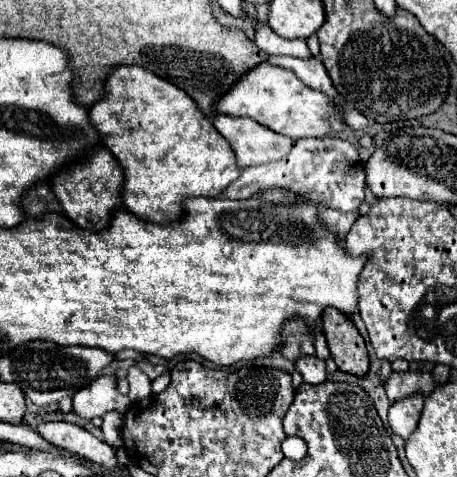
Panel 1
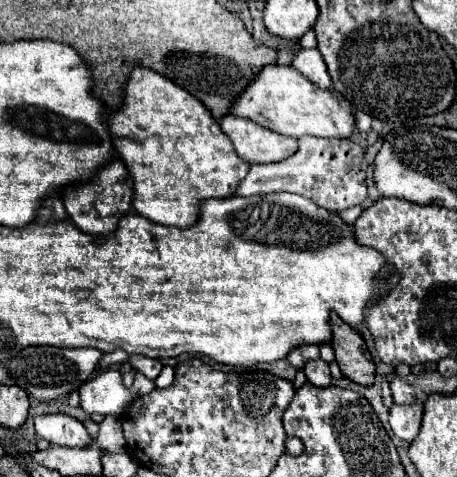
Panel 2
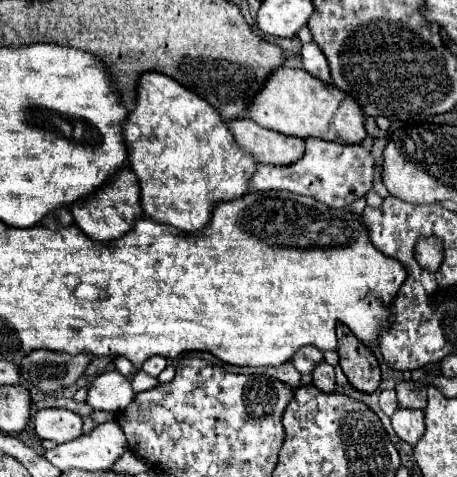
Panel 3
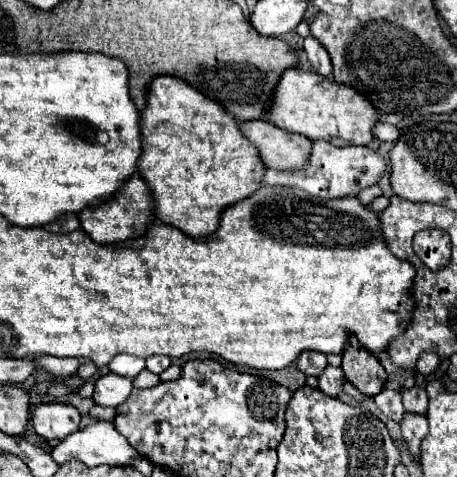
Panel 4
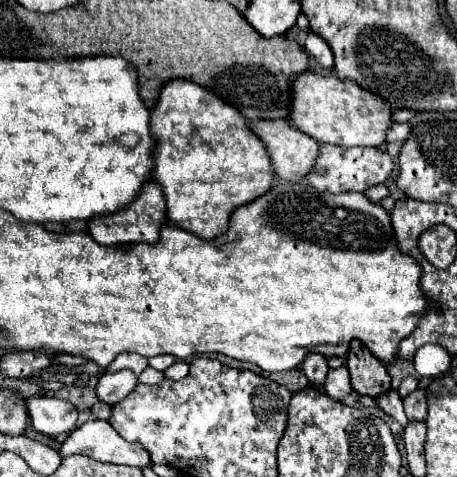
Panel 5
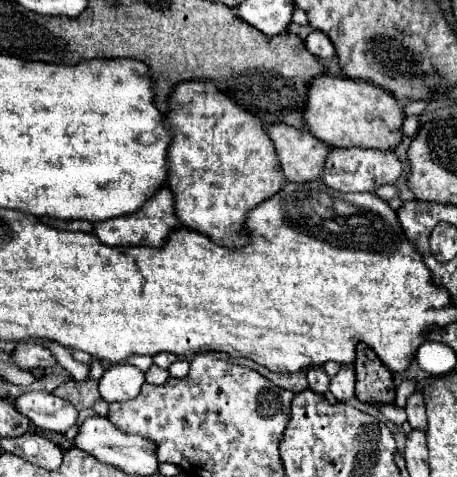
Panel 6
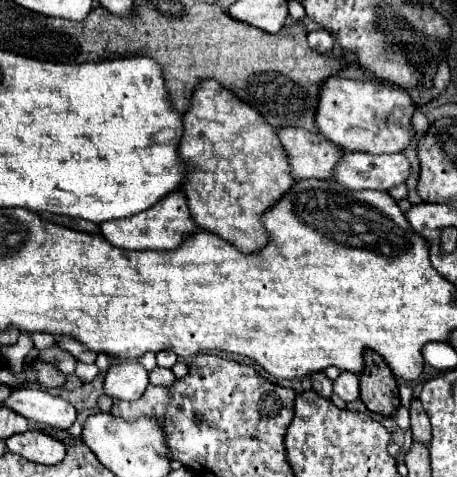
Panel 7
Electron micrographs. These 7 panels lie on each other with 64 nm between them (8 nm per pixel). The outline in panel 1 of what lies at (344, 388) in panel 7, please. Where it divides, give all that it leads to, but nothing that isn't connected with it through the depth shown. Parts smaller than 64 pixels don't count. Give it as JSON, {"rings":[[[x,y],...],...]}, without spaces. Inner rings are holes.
{"rings":[[[298,356],[294,360],[294,368],[302,374],[304,382],[308,384],[320,384],[328,376],[324,360],[320,360],[318,356]]]}

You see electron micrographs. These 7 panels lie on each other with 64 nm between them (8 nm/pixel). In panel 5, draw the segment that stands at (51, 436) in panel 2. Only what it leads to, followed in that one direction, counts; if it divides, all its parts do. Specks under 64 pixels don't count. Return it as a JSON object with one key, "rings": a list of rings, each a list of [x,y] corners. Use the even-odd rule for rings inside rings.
{"rings":[[[32,396],[26,398],[26,408],[32,420],[32,426],[46,436],[60,436],[76,430],[78,410],[60,398],[52,396]]]}

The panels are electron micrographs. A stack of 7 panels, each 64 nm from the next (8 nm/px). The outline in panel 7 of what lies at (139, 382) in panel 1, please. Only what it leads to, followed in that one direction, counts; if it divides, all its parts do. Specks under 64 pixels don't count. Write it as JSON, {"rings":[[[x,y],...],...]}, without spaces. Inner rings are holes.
{"rings":[[[156,366],[156,368],[150,372],[150,384],[154,384],[154,386],[170,386],[172,382],[174,382],[174,374],[172,374],[172,370],[168,370],[168,368]]]}

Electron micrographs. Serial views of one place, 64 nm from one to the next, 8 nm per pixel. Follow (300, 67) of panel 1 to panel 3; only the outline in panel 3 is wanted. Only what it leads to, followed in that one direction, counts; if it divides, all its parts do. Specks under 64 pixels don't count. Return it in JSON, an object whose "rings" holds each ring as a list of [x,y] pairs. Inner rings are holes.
{"rings":[[[312,42],[302,46],[302,68],[322,82],[330,82],[330,68],[322,50]]]}

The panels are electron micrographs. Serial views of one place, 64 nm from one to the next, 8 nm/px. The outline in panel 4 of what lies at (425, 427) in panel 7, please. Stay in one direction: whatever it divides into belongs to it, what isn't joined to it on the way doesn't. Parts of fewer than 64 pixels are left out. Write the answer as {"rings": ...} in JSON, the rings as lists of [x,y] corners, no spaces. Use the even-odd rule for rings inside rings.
{"rings":[[[414,386],[408,390],[400,390],[404,410],[406,412],[416,412],[416,414],[426,414],[426,390],[422,386]]]}

